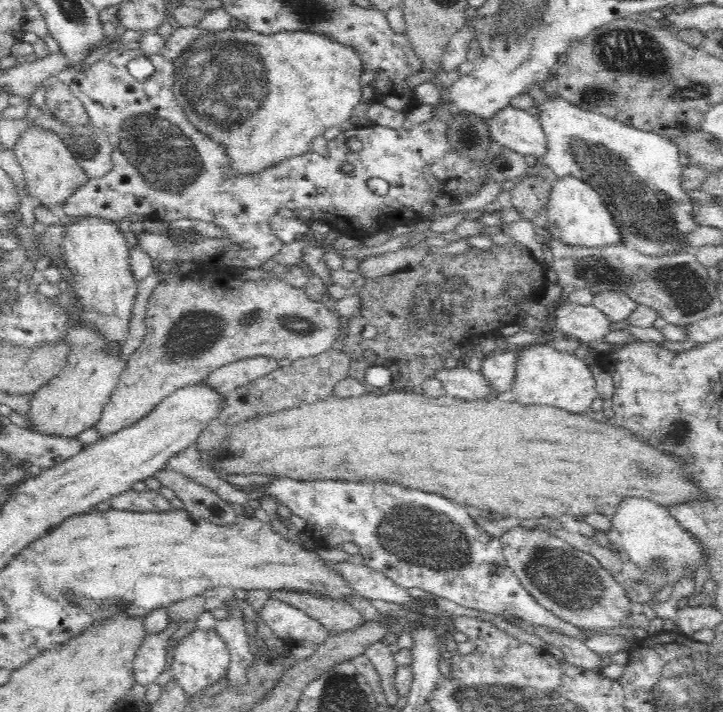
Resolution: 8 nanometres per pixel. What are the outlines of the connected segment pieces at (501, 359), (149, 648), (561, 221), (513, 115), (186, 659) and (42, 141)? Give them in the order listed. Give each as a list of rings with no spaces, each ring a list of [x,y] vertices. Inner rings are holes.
[[[510,347],[510,351],[500,352],[500,354],[483,356],[482,373],[490,380],[500,391],[510,390],[516,380],[518,367],[522,360],[522,351]]]
[[[166,628],[160,634],[144,636],[134,660],[134,676],[138,684],[155,684],[156,678],[166,670],[166,648],[173,632],[174,629]]]
[[[578,179],[554,182],[547,206],[545,230],[566,248],[612,248],[628,245],[605,200],[589,184]]]
[[[508,105],[492,120],[489,129],[491,137],[500,142],[505,150],[512,151],[524,158],[542,159],[548,153],[549,147],[546,136],[533,111],[516,110]]]
[[[215,630],[204,632],[194,631],[179,643],[174,650],[174,663],[171,666],[171,674],[180,679],[180,685],[188,691],[189,696],[202,693],[208,685],[218,681],[229,668],[229,650],[224,641],[216,635]]]
[[[32,125],[21,132],[20,138],[14,144],[13,151],[22,166],[28,194],[36,203],[48,208],[60,206],[66,197],[69,197],[88,179],[65,139],[54,129],[42,125]]]

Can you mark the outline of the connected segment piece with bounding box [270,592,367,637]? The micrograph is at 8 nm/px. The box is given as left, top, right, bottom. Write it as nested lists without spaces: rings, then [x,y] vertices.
[[[270,592],[272,595],[301,610],[310,620],[318,623],[328,637],[343,636],[367,626],[364,615],[348,602],[333,603],[299,592]]]

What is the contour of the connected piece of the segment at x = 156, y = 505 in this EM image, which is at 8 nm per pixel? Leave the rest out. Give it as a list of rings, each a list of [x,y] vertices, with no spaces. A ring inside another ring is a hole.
[[[132,490],[112,500],[112,508],[132,512],[166,512],[172,506],[158,491],[140,493]]]

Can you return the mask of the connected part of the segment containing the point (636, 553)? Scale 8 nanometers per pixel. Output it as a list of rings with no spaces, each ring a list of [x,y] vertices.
[[[626,496],[618,502],[616,512],[610,518],[614,529],[621,534],[619,545],[629,553],[633,562],[644,569],[651,584],[656,588],[674,586],[683,577],[687,567],[696,570],[697,561],[704,562],[702,549],[698,547],[696,540],[684,533],[684,529],[668,515],[666,508],[656,501],[640,496]]]

